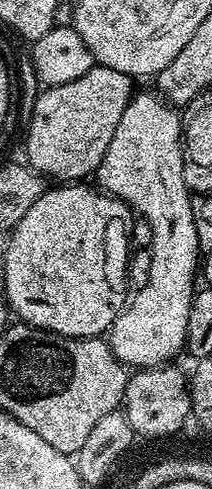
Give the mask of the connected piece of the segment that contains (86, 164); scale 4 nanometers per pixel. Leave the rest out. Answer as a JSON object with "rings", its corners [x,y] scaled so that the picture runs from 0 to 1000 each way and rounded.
{"rings":[[[448,135],[415,143],[415,151],[377,151],[377,160],[358,160],[358,168],[302,168],[302,176],[245,176],[241,180],[198,180],[184,196],[160,204],[160,223],[142,229],[142,256],[123,262],[123,319],[118,333],[137,335],[165,352],[198,354],[222,364],[250,364],[274,372],[368,372],[392,364],[425,364],[458,354],[472,331],[491,323],[491,315],[509,307],[509,290],[528,290],[528,274],[547,274],[547,256],[566,249],[566,241],[585,233],[585,225],[613,215],[613,200],[642,186],[637,166],[604,151],[566,151],[566,143],[528,143]]]}

